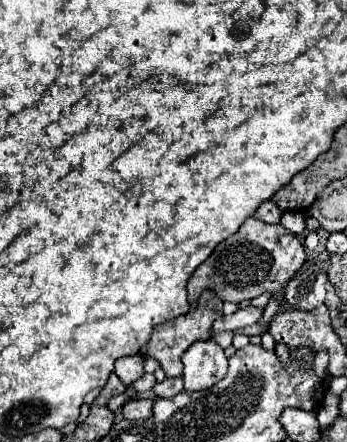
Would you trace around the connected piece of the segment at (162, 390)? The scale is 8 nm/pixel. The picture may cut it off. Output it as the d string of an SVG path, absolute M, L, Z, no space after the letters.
M165 378L161 384L153 388L157 398L173 398L183 390L183 380L181 378Z

